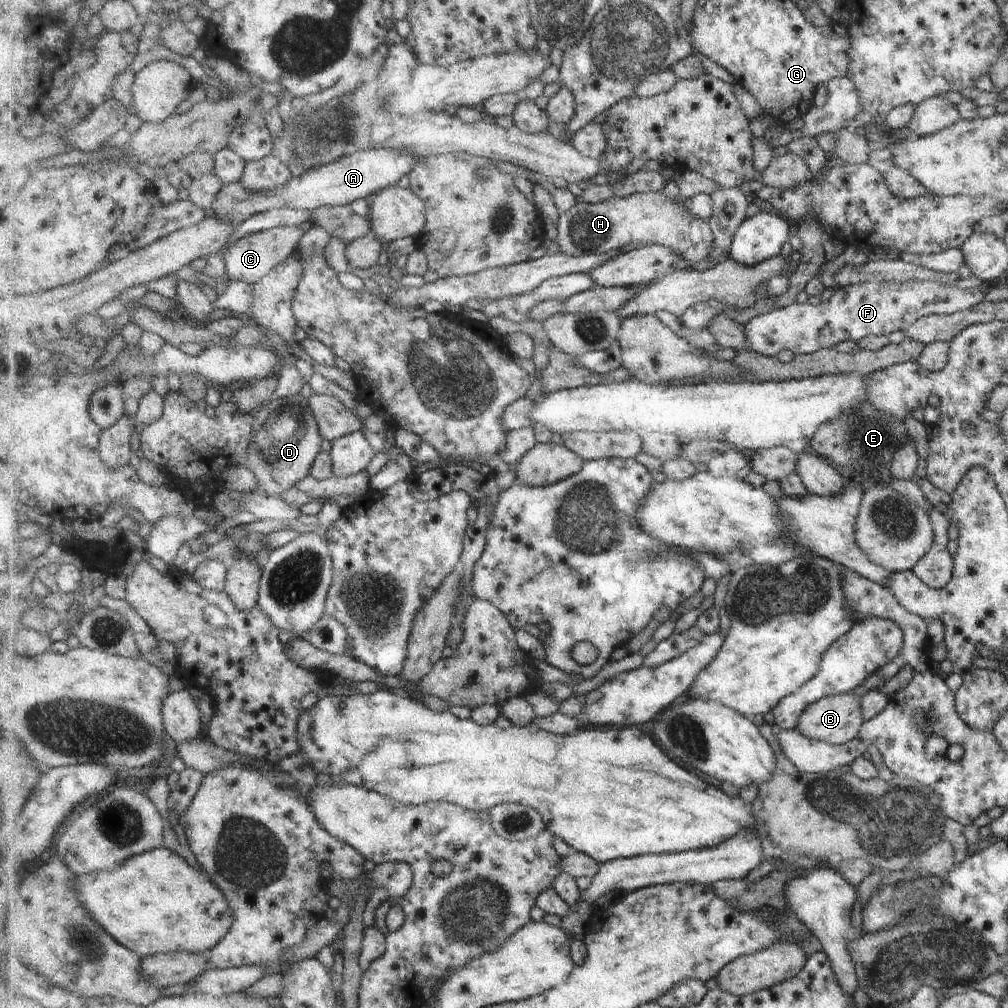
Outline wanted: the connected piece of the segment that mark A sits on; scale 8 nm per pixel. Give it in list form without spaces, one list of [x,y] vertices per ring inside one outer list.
[[[361,149],[334,163],[304,171],[275,190],[249,190],[241,181],[224,184],[212,204],[212,210],[225,222],[241,224],[256,214],[285,207],[311,212],[324,206],[346,207],[357,199],[369,198],[371,194],[375,196],[379,191],[397,185],[403,176],[408,176],[417,161],[418,157],[393,149]]]

